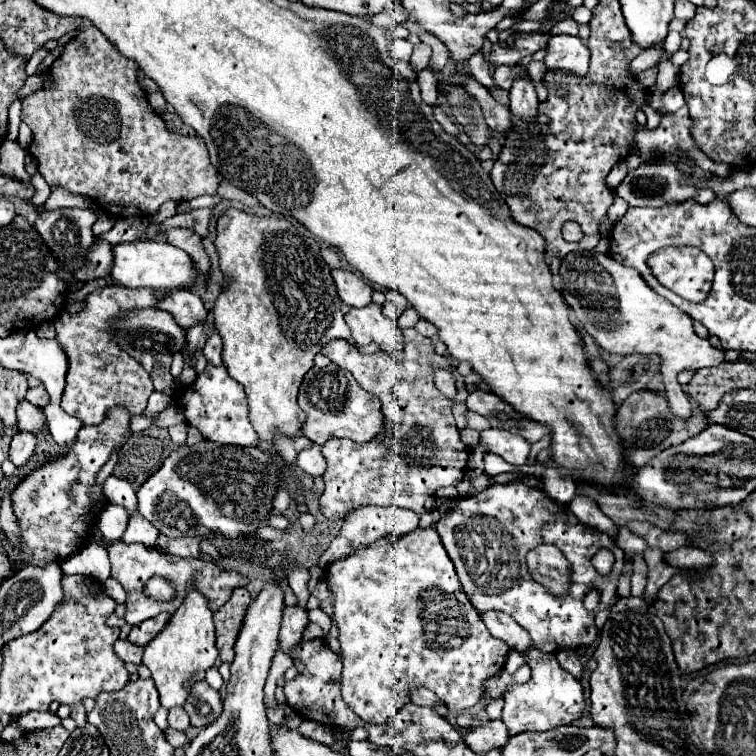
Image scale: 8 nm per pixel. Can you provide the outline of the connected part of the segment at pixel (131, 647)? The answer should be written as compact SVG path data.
M116 641L114 651L126 663L136 663L136 665L142 663L142 647L138 647L138 645L130 643L130 641Z

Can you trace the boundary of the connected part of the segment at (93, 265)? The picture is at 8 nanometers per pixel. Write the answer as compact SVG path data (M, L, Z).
M100 241L92 245L92 251L88 253L90 265L84 271L78 271L76 277L84 277L84 281L92 281L96 277L108 277L108 271L112 269L112 245L106 241Z

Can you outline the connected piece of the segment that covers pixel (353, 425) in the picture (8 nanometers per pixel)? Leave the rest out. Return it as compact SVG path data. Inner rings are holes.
M334 363L324 369L312 367L306 373L304 385L300 387L300 407L306 413L302 435L318 445L324 445L330 437L348 437L356 443L364 443L384 429L380 401L374 395L366 393L348 371L336 367Z

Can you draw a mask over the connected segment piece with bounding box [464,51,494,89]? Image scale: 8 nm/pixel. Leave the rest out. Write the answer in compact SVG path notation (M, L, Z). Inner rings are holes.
M476 51L470 59L466 59L466 61L464 61L464 69L466 69L466 65L470 67L470 73L472 73L472 77L474 77L478 83L484 83L488 89L494 87L492 75L490 75L490 67L488 67L488 63L484 61L482 51Z

